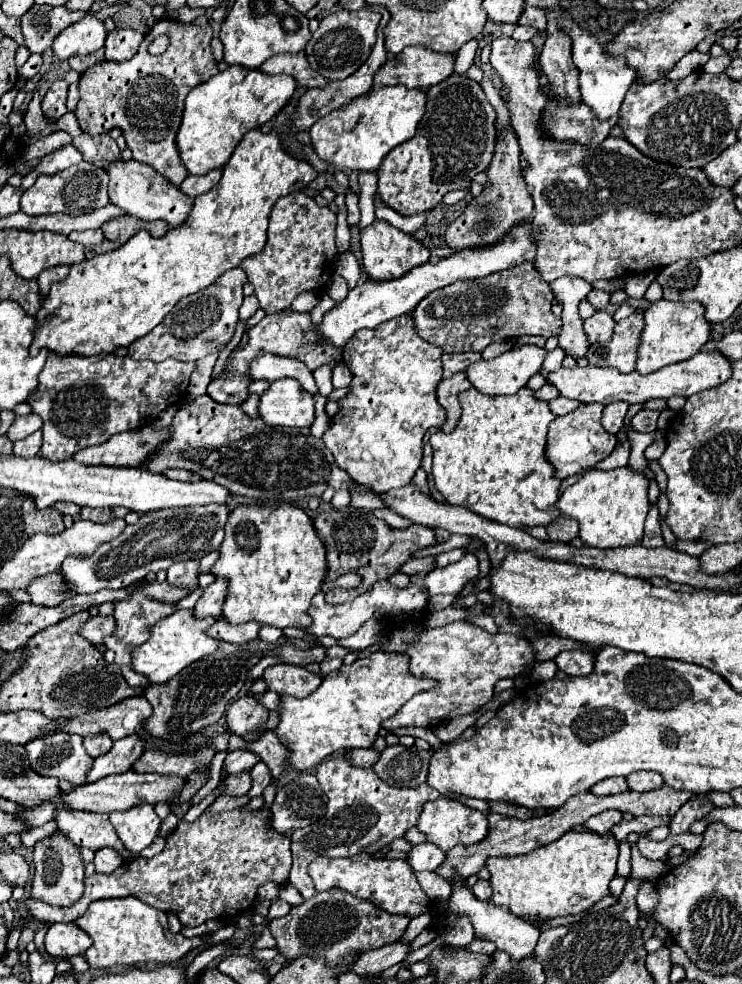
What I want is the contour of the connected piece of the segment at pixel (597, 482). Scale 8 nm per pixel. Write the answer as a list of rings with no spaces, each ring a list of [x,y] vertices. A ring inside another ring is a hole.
[[[630,468],[586,470],[576,484],[562,492],[558,500],[558,510],[568,518],[578,520],[582,542],[596,548],[642,544],[648,508],[648,478],[632,472]]]

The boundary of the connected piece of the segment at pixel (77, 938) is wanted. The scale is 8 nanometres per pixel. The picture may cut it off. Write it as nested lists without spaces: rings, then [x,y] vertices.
[[[52,924],[46,932],[46,952],[60,958],[84,954],[92,946],[92,938],[86,936],[76,924]]]

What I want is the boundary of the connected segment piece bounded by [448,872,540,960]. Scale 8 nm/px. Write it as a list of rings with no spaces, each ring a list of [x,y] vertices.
[[[454,872],[452,880],[450,880],[450,886],[452,886],[452,894],[448,898],[448,910],[456,916],[468,916],[472,926],[474,926],[474,932],[476,936],[480,936],[482,940],[492,940],[500,952],[508,952],[510,954],[510,960],[524,960],[524,958],[530,958],[536,944],[538,944],[538,936],[540,936],[540,930],[532,924],[528,924],[528,920],[522,920],[518,916],[514,916],[508,908],[502,908],[502,906],[496,906],[488,900],[478,900],[472,892],[470,886],[466,886],[466,878],[462,880],[462,876],[458,872]]]

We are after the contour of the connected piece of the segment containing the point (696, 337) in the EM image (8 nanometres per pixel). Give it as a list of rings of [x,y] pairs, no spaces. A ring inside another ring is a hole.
[[[658,300],[644,310],[644,330],[640,334],[636,372],[650,374],[668,364],[682,362],[700,352],[702,344],[710,336],[710,324],[704,318],[704,308],[698,302],[670,302]]]

